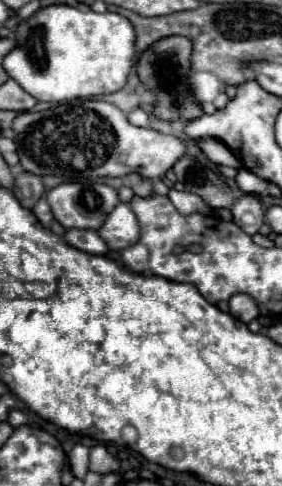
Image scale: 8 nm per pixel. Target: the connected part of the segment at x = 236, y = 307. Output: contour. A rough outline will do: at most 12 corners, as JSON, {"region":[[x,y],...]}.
{"region":[[235,294],[229,312],[249,324],[259,306],[249,294]]}

